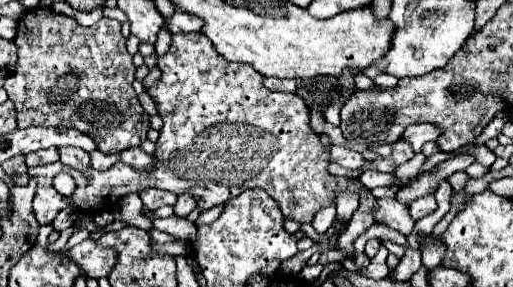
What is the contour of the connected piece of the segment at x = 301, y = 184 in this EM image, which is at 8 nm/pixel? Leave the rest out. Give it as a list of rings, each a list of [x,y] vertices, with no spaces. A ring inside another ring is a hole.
[[[200,32],[174,34],[170,50],[158,58],[158,68],[162,78],[144,88],[156,102],[156,110],[164,122],[154,152],[156,166],[150,172],[122,162],[116,162],[106,172],[94,170],[92,166],[80,172],[62,162],[30,166],[28,176],[36,178],[38,184],[34,214],[40,226],[52,224],[56,214],[68,206],[78,212],[98,212],[100,200],[116,206],[122,196],[142,192],[144,188],[168,190],[176,196],[188,192],[194,196],[198,210],[206,212],[256,186],[268,192],[284,218],[306,224],[312,222],[320,208],[334,206],[340,192],[354,192],[360,194],[360,206],[338,238],[340,248],[352,256],[352,242],[374,224],[372,214],[368,214],[368,204],[372,206],[374,196],[358,180],[328,174],[328,152],[320,136],[312,132],[308,122],[310,112],[300,96],[268,90],[262,84],[264,76],[248,64],[224,62],[212,42]],[[62,170],[70,172],[78,182],[70,198],[60,196],[52,188],[54,176]]]

